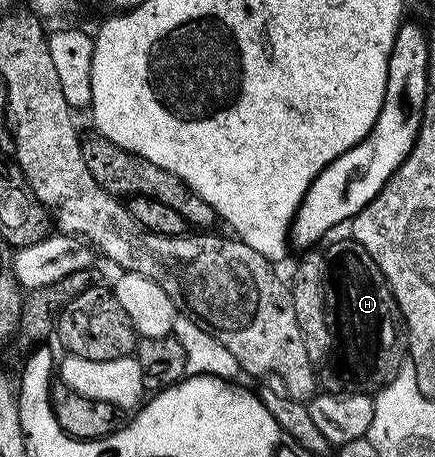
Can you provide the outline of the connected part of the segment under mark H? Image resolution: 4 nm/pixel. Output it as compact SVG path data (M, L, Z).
M345 236L341 242L333 244L329 250L326 250L324 259L328 265L328 280L331 283L328 291L328 305L330 307L330 322L334 327L334 338L336 334L336 355L332 358L332 367L328 371L323 371L322 382L329 386L329 391L342 392L344 390L349 395L359 395L361 392L376 392L388 385L392 381L397 370L400 369L406 358L406 323L403 314L400 313L400 308L397 299L394 297L394 291L388 287L388 281L384 279L384 274L376 266L374 256L370 256L370 252L366 252L366 248L362 248L362 244L358 244L356 239L351 236Z

